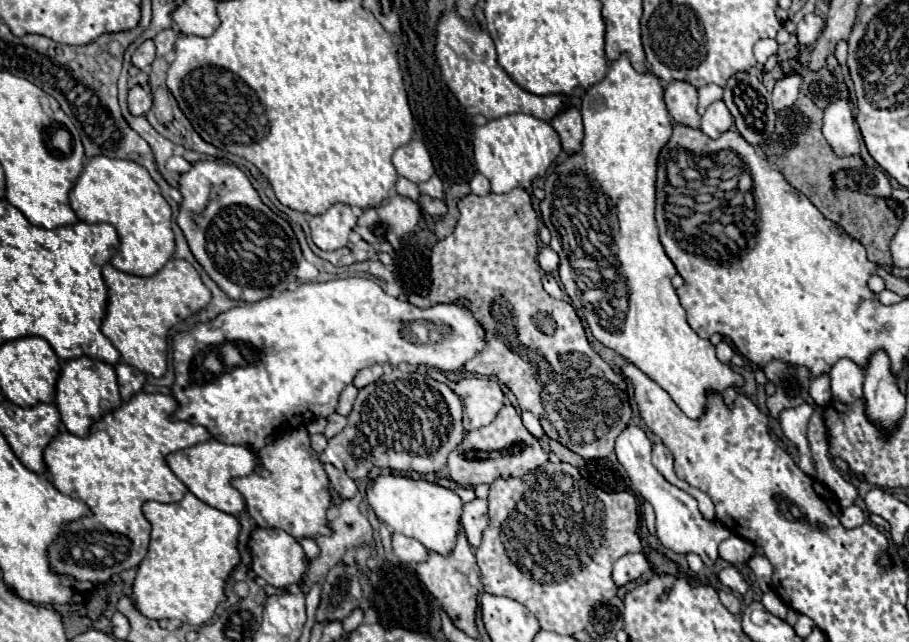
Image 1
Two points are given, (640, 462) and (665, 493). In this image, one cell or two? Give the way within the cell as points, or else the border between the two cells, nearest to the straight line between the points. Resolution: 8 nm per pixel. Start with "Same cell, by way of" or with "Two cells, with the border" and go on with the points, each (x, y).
Same cell, by way of (649, 482)

